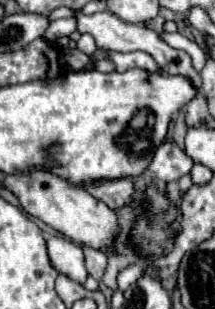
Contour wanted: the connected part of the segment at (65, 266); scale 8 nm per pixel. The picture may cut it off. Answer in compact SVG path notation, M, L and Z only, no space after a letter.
M48 237L46 243L48 243L48 255L52 265L72 281L84 283L88 275L84 267L82 249L66 237Z

